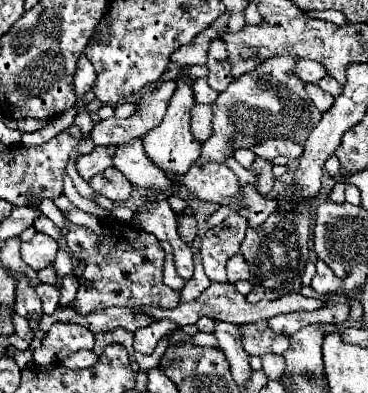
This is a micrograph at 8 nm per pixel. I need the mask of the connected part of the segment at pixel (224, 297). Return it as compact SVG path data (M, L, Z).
M212 282L202 294L200 298L188 302L188 304L178 304L174 310L154 310L154 308L136 308L142 310L144 314L152 316L152 318L168 318L180 326L188 326L188 324L196 324L200 316L210 316L210 318L218 318L224 322L234 322L234 324L246 324L246 322L260 322L260 320L270 320L278 314L288 314L288 312L298 312L298 310L318 310L324 306L322 298L306 298L298 292L286 294L278 300L260 300L256 304L250 304L246 300L246 296L238 294L238 290L234 290L234 284L230 282Z

